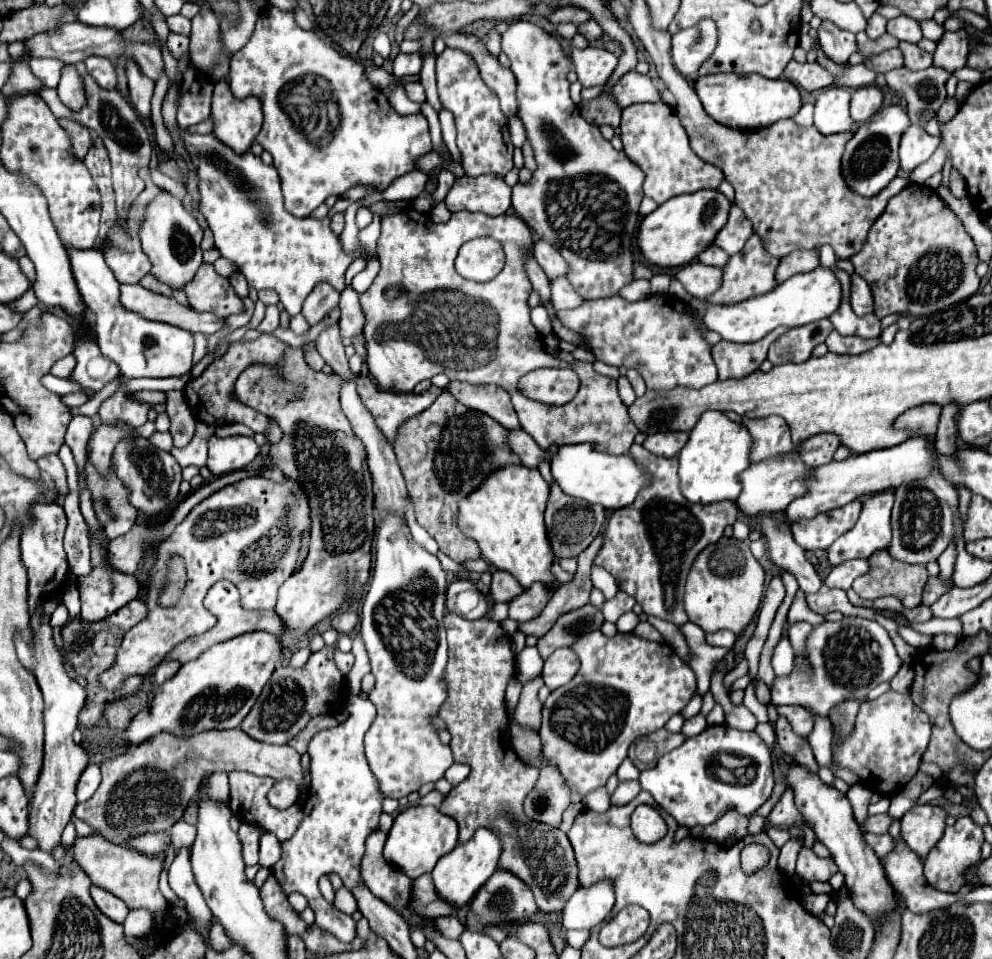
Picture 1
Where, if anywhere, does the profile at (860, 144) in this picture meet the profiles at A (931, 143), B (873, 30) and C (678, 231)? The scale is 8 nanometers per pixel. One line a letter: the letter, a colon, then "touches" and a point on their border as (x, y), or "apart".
A: touches (898, 146)
B: apart
C: apart

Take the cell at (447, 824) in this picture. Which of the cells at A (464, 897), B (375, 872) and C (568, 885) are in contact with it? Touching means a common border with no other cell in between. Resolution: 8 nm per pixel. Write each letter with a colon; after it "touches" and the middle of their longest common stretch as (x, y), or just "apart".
A: touches (443, 856)
B: touches (392, 862)
C: touches (453, 820)

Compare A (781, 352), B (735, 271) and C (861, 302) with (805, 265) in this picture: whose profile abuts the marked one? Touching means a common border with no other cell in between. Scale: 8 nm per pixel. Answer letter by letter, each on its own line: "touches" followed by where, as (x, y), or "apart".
A: apart
B: touches (776, 270)
C: apart

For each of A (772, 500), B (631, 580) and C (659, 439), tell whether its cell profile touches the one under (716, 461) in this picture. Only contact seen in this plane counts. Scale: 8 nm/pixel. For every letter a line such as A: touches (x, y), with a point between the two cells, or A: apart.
A: touches (739, 481)
B: touches (686, 498)
C: touches (683, 445)

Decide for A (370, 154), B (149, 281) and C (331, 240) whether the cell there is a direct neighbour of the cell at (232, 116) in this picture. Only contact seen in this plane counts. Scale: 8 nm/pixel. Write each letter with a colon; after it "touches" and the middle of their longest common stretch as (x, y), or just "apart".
A: touches (244, 98)
B: apart
C: touches (228, 146)

